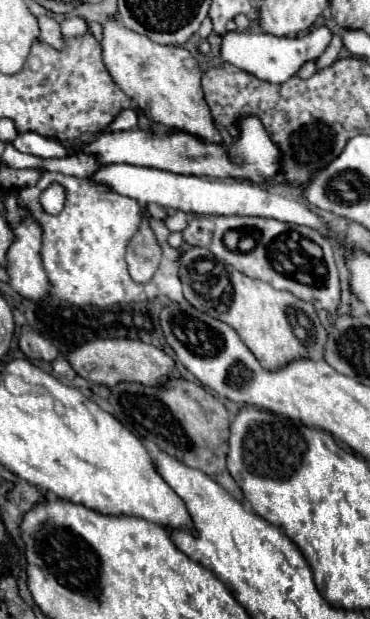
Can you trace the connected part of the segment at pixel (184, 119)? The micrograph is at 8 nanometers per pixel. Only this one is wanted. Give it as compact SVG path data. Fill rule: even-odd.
M110 18L104 24L102 52L110 76L120 86L120 90L136 102L138 110L144 116L168 128L182 128L182 132L194 132L194 136L202 136L206 144L222 144L222 136L204 100L200 84L202 70L196 58L186 48L156 44L148 36L132 32L112 22Z

